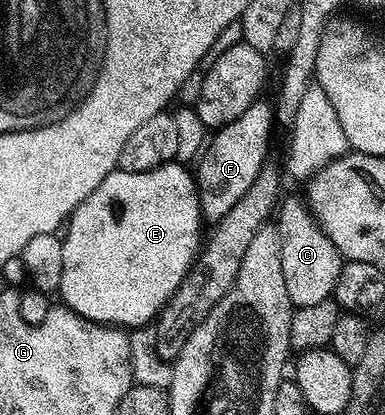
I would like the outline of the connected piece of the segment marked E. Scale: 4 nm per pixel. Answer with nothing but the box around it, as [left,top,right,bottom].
[58,161,205,329]

